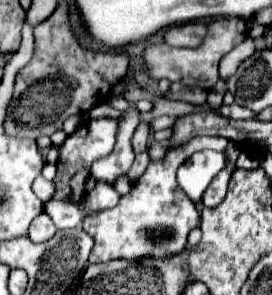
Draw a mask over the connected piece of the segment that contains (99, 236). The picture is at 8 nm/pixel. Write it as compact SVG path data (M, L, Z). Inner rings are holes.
M197 136L186 145L166 151L158 161L152 161L144 175L132 183L128 195L112 209L86 217L82 229L94 239L88 263L106 263L112 259L142 259L142 257L174 257L188 245L188 233L198 227L200 213L188 195L176 183L176 169L192 153L211 149L223 152L228 145L224 137Z

